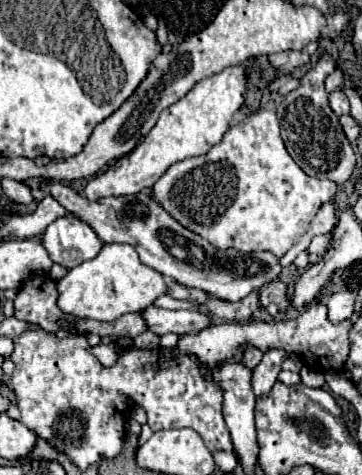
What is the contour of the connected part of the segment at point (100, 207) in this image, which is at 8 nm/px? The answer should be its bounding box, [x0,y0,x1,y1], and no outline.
[24,178,282,302]

